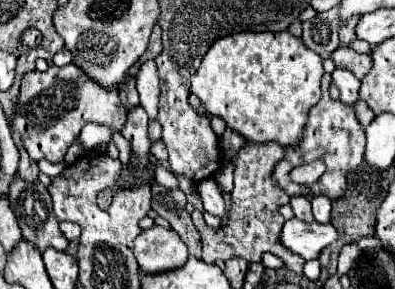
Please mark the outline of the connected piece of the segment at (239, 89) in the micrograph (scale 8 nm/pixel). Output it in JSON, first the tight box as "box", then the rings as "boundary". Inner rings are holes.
{"box":[192,33,322,147],"boundary":[[[234,33],[216,41],[192,77],[192,93],[208,113],[220,115],[226,125],[248,141],[276,141],[294,147],[304,135],[308,111],[320,99],[322,59],[300,37],[282,33]]]}

